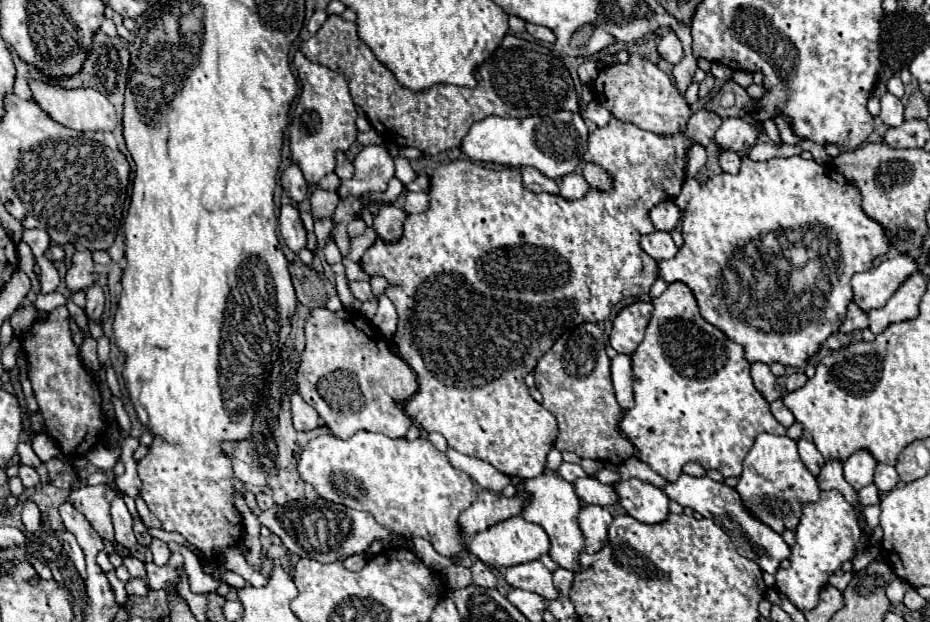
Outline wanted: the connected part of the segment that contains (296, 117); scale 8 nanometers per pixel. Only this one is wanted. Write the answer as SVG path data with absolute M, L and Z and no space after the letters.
M301 52L295 54L293 66L301 82L301 94L289 126L289 146L293 160L297 160L303 170L305 180L309 184L317 184L317 180L335 170L335 152L347 152L351 142L355 140L357 110L343 76L329 70L327 66L309 62Z

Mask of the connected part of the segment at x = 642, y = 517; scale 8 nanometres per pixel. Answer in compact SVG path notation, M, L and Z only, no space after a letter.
M629 478L615 484L613 490L619 496L619 504L627 510L627 514L637 518L639 522L657 524L663 522L669 514L667 494L649 482Z

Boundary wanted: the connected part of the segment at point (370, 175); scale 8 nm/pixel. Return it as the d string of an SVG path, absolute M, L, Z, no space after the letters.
M365 146L357 156L355 156L355 176L353 180L342 180L337 194L340 197L355 196L360 197L366 192L385 192L387 182L395 176L395 164L389 156L389 152L383 146Z

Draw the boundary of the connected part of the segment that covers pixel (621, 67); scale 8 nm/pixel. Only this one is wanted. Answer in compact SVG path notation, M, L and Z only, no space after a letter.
M633 54L627 64L615 64L601 70L595 80L595 96L617 120L635 124L659 136L683 132L691 118L691 108L685 104L685 98L677 92L669 76L639 54Z

